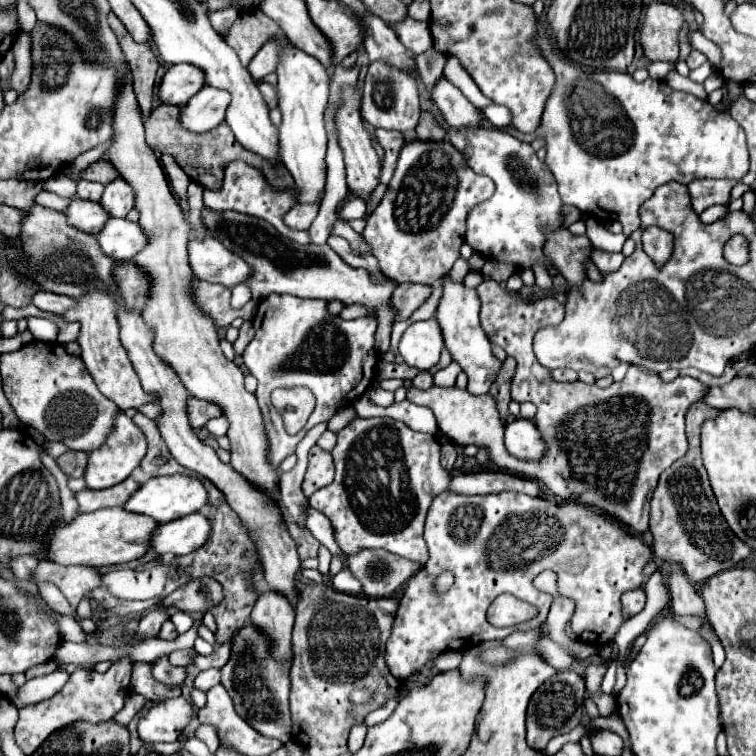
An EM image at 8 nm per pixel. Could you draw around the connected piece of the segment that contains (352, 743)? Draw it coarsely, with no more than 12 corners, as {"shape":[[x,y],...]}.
{"shape":[[363,721],[349,733],[349,751],[363,745],[367,725]]}

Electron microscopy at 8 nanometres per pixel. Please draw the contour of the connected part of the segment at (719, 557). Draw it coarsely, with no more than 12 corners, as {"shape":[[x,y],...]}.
{"shape":[[717,409],[685,415],[689,451],[659,477],[653,553],[693,583],[751,549],[729,529],[699,451]]}

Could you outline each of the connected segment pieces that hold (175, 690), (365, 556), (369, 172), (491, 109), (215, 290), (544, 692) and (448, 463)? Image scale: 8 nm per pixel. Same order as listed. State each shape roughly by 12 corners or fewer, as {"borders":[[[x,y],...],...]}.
{"borders":[[[149,663],[133,665],[131,689],[147,699],[179,697],[181,687],[163,687]],[[385,549],[347,557],[367,597],[391,597],[421,565]],[[357,87],[343,89],[337,113],[347,185],[367,197],[381,161],[359,115]],[[489,105],[483,115],[497,129],[513,127],[511,111]],[[195,279],[195,299],[217,327],[245,311],[231,307],[231,289]],[[559,671],[527,707],[527,743],[541,751],[581,723],[585,679]],[[441,443],[441,465],[451,471],[457,451],[453,443]]]}

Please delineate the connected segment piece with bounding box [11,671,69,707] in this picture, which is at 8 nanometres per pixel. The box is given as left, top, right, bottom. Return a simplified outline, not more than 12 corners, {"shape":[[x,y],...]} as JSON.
{"shape":[[67,671],[29,679],[11,699],[15,707],[53,697]]}

